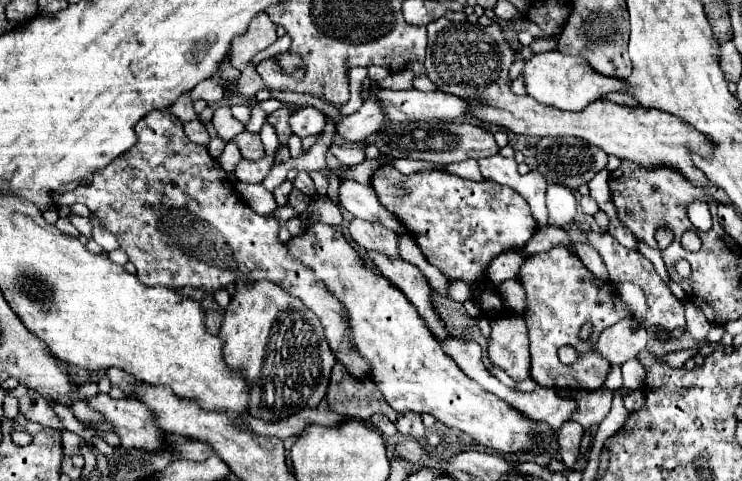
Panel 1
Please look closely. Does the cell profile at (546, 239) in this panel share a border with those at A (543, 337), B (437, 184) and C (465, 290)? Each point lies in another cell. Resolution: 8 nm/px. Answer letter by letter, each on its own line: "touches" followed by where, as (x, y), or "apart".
A: touches (552, 248)
B: touches (527, 241)
C: apart

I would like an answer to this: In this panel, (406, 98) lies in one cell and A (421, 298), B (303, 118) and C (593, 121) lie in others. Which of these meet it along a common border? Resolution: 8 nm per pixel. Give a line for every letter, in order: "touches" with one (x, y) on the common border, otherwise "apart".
A: apart
B: apart
C: touches (456, 96)

